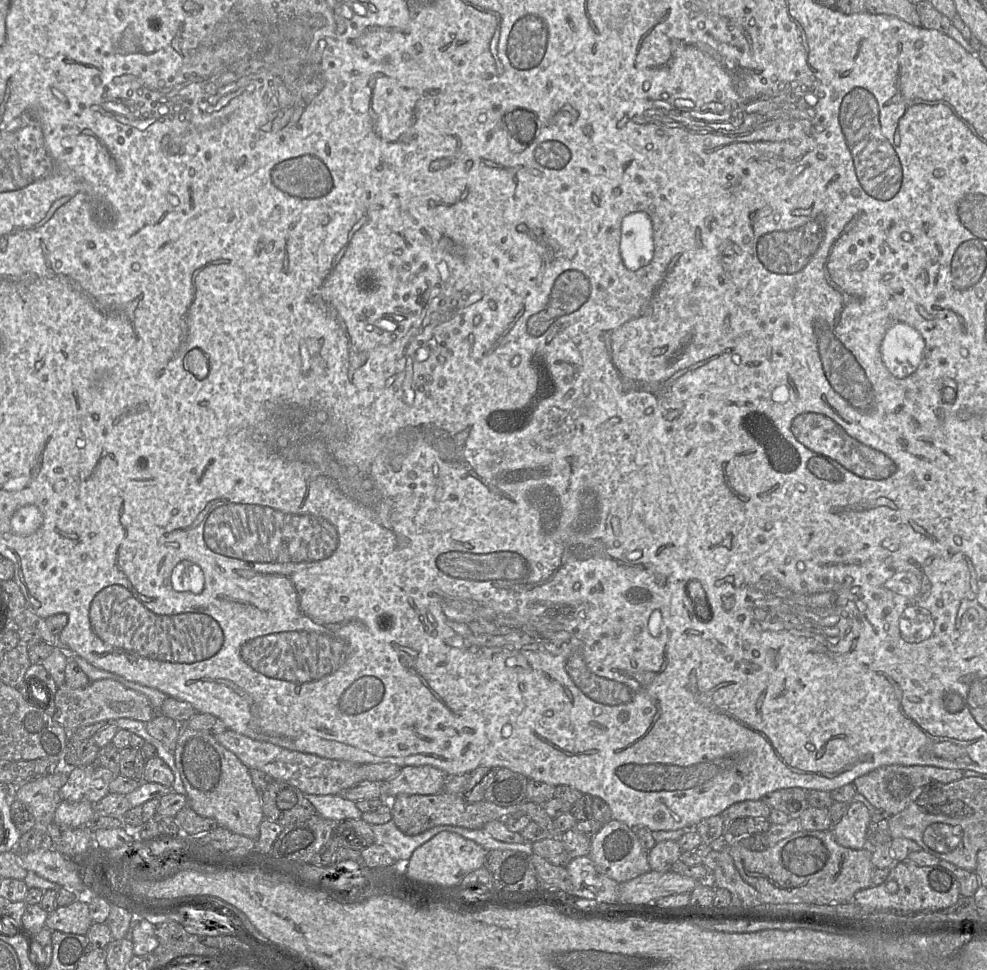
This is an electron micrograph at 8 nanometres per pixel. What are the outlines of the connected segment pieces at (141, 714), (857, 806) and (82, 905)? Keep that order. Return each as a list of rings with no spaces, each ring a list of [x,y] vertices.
[[[112,679],[91,681],[84,688],[59,686],[55,693],[53,718],[68,731],[74,731],[100,721],[115,722],[119,718],[130,718],[148,723],[155,716],[155,710],[147,696],[127,688]]]
[[[851,802],[842,818],[832,825],[836,842],[850,849],[868,848],[867,828],[870,813],[861,802]]]
[[[87,896],[80,897],[67,906],[59,906],[48,913],[45,927],[51,931],[61,931],[78,935],[86,935],[92,925]]]

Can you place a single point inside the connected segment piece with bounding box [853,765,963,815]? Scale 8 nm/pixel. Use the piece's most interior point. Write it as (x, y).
(891, 788)

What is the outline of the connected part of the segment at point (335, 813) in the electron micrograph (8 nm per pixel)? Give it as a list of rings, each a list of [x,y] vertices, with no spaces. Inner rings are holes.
[[[308,795],[306,798],[315,807],[320,816],[341,822],[346,819],[362,819],[362,812],[356,802],[341,795]]]

